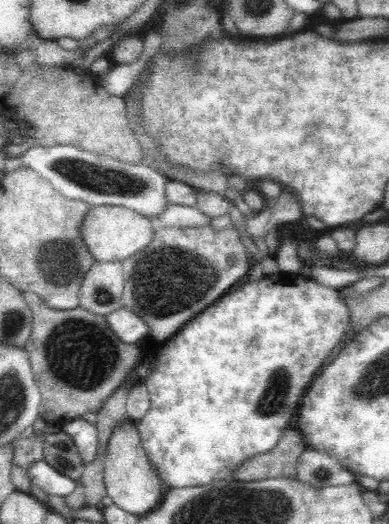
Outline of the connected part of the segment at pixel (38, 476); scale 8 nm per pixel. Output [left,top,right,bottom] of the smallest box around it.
[27,458,76,497]

